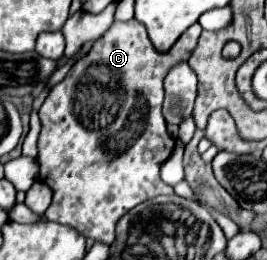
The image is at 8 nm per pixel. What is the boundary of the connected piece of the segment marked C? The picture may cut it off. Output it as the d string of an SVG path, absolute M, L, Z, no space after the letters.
M134 18L128 22L114 22L110 30L94 42L92 50L70 68L66 78L50 90L38 112L42 120L42 132L38 138L40 180L54 192L52 204L44 212L48 220L68 224L86 238L112 244L114 226L124 212L154 196L174 194L172 186L164 184L160 178L160 166L174 150L174 138L166 132L162 116L162 80L176 62L188 60L200 32L202 26L198 22L192 24L166 54L158 54L144 24Z

